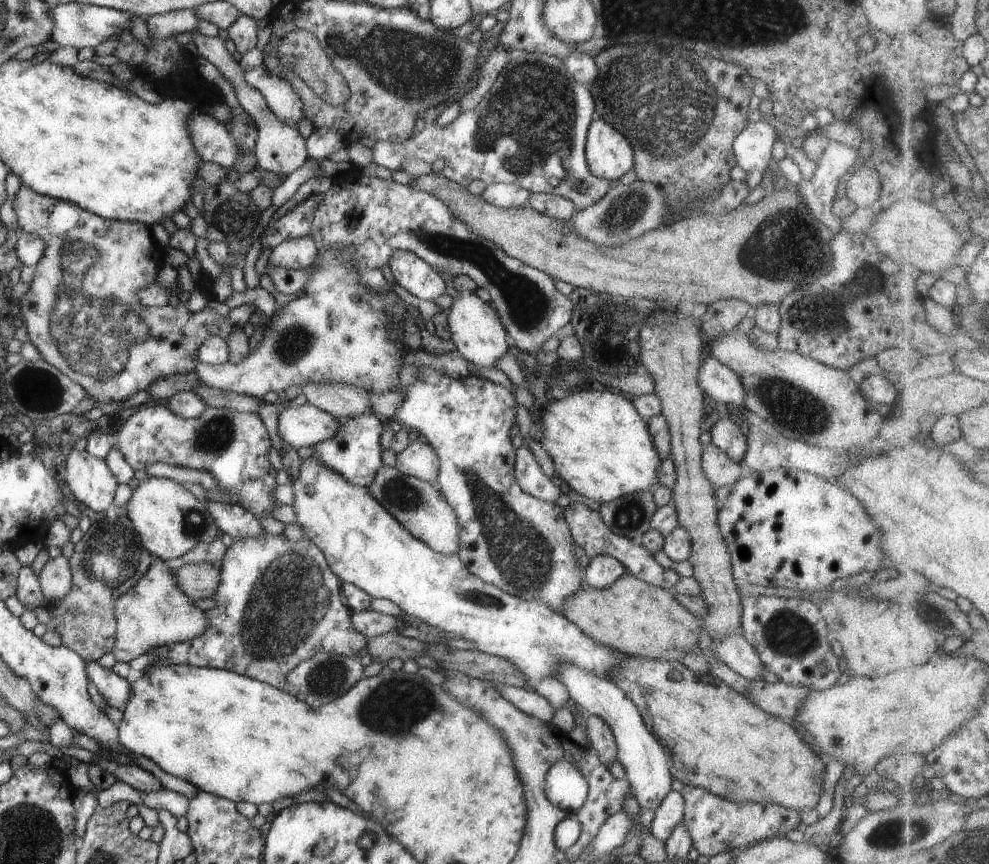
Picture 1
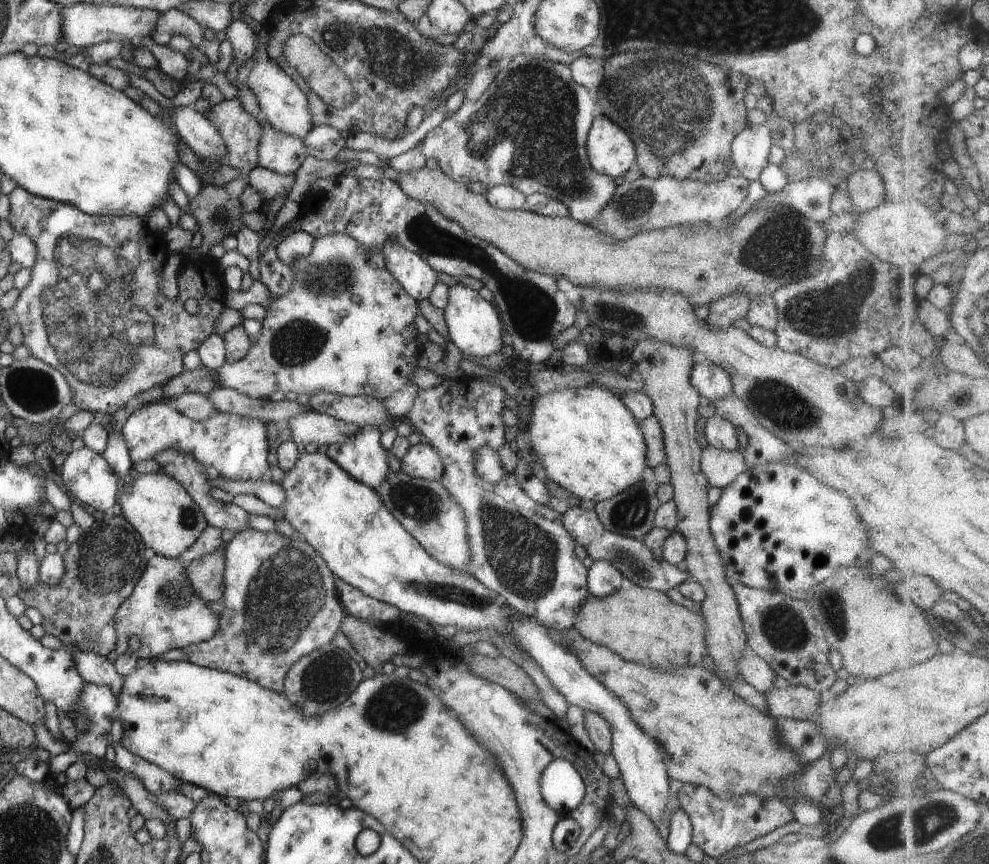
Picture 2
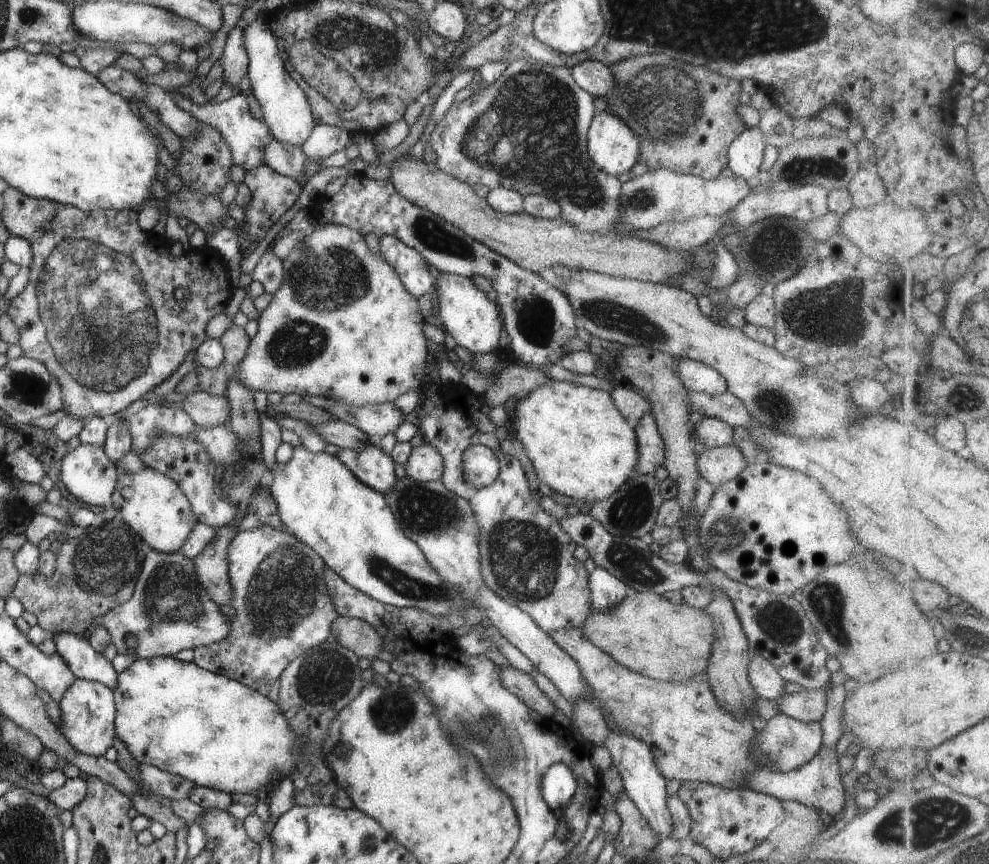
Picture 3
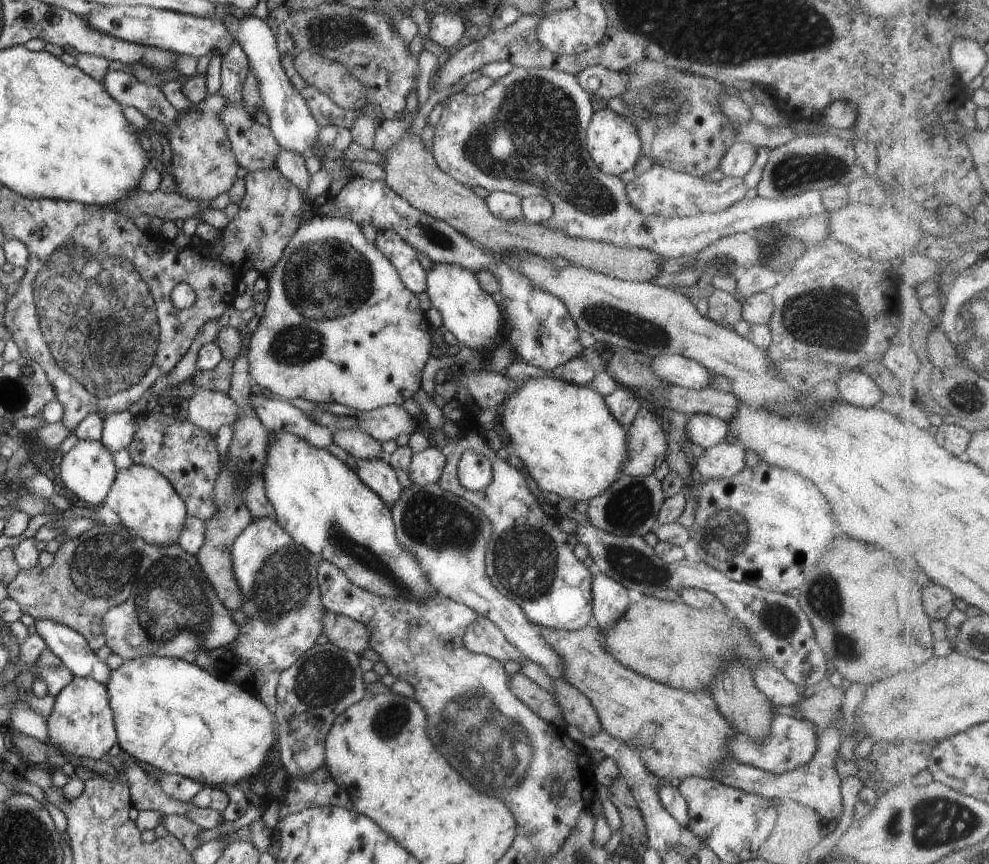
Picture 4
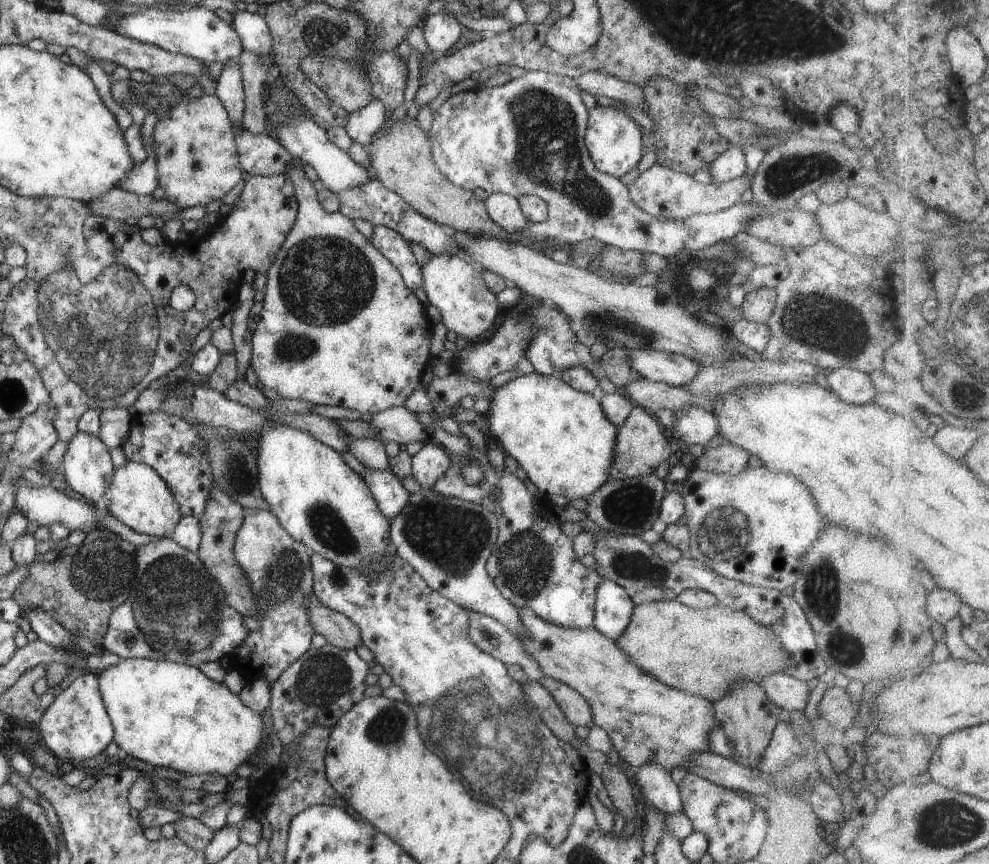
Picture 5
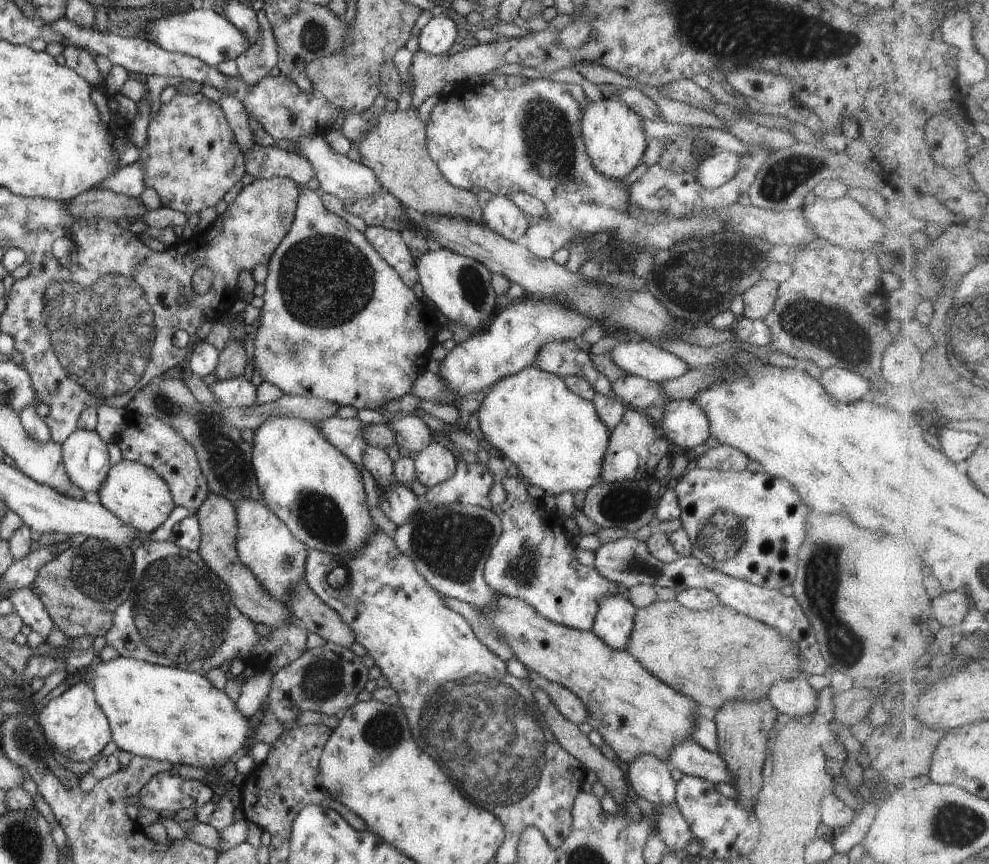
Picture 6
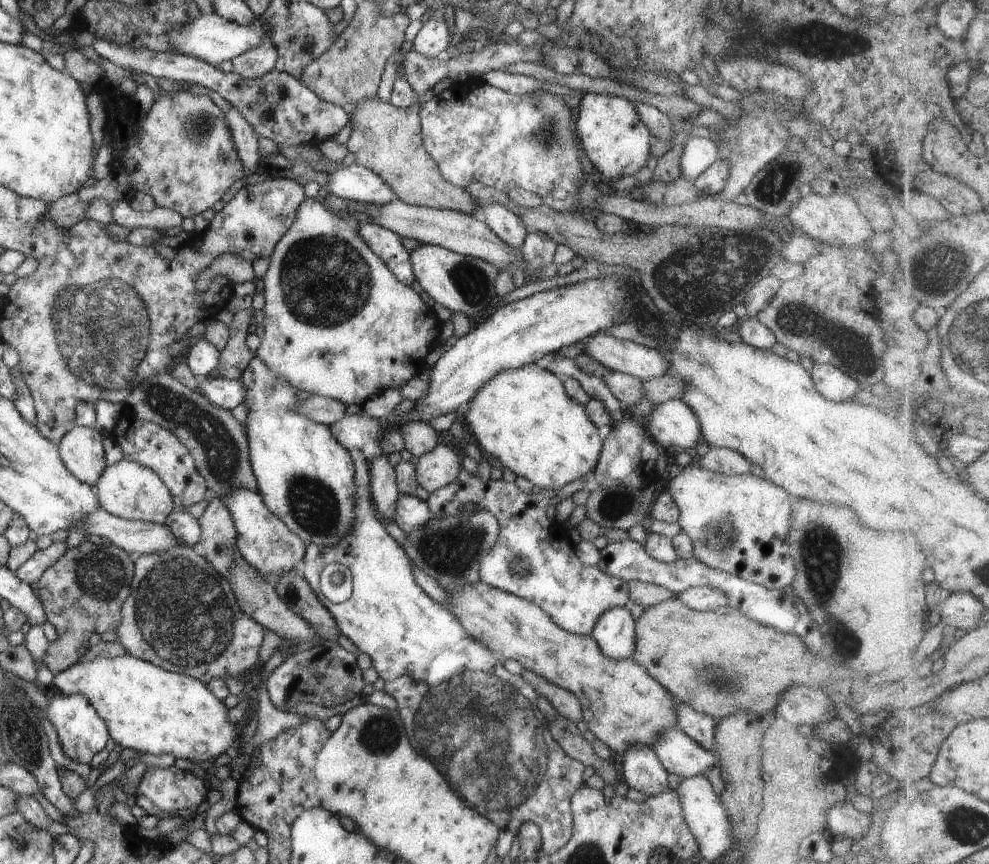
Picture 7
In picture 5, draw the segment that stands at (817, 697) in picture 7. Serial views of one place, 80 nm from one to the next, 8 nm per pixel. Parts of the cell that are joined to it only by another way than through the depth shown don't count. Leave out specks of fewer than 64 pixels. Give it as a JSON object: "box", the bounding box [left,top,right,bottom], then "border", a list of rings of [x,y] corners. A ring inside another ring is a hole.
{"box":[759,673,810,713],"border":[[[772,673],[764,677],[759,686],[767,699],[782,713],[803,711],[810,695],[808,684],[782,673]]]}

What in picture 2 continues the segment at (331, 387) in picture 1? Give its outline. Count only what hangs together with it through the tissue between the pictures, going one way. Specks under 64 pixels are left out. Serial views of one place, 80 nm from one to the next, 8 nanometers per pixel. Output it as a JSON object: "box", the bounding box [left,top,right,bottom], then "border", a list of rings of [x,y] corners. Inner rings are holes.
{"box":[303,390,392,430],"border":[[[319,390],[303,400],[314,412],[355,424],[358,428],[377,426],[379,430],[385,430],[385,428],[389,429],[392,421],[381,401],[369,396],[346,396],[337,392]]]}

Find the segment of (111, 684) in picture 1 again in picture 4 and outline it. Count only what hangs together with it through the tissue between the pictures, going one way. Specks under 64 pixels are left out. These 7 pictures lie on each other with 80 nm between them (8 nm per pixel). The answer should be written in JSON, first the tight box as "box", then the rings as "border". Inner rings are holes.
{"box":[32,620,111,684],"border":[[[34,620],[32,627],[48,649],[71,673],[72,677],[89,678],[107,684],[111,669],[98,660],[85,638],[67,626],[49,620]]]}

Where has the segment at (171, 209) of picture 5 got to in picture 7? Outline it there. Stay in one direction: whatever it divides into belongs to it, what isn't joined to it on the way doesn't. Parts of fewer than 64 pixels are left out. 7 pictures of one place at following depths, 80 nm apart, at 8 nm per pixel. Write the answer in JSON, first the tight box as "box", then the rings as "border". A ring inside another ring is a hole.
{"box":[47,193,91,228],"border":[[[76,193],[69,194],[47,206],[47,218],[55,226],[68,228],[85,219],[85,210],[91,200],[79,200]]]}

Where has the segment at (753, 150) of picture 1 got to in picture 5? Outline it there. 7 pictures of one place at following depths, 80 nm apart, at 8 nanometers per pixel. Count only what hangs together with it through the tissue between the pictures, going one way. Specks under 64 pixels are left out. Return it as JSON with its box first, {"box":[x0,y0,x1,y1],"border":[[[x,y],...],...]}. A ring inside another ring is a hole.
{"box":[706,146,746,183],"border":[[[729,146],[708,164],[706,170],[713,181],[719,183],[741,176],[746,172],[744,152],[735,146]]]}

